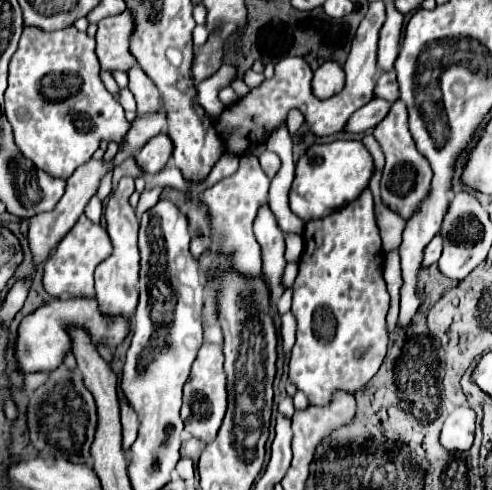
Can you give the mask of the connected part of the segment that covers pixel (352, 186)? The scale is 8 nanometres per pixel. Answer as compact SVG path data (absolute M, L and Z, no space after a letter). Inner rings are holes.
M336 140L330 144L312 146L296 164L296 178L290 188L290 208L304 222L324 218L340 206L346 206L368 188L374 174L374 160L362 142Z

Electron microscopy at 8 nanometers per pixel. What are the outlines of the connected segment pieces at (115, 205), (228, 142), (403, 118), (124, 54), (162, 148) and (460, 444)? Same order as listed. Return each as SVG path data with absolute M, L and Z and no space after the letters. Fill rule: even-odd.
M122 178L116 186L116 190L108 196L104 218L106 218L106 230L112 240L112 254L106 258L106 262L98 264L96 270L96 300L104 314L110 316L128 316L132 318L134 308L138 304L138 270L140 270L140 254L138 254L138 218L134 214L134 208L130 206L130 196L134 192L134 178Z
M372 2L368 8L368 14L360 22L354 38L354 46L350 50L350 56L346 60L346 86L340 92L340 96L332 96L328 100L320 100L312 94L313 71L302 58L286 56L276 64L276 72L270 80L264 80L260 86L250 88L246 96L240 96L236 102L226 106L226 110L218 118L210 118L216 134L222 138L226 152L242 156L256 150L260 144L266 142L266 136L278 130L286 124L286 116L290 110L298 108L304 114L304 122L310 134L314 136L330 136L342 130L350 114L358 108L362 108L372 98L374 90L374 76L378 72L376 68L376 46L378 46L378 34L382 28L382 22L386 20L386 4L384 2Z
M396 100L390 106L390 112L386 114L386 118L374 128L374 136L380 142L384 156L386 156L386 166L384 166L382 184L380 184L382 200L402 218L410 218L410 214L418 208L418 204L428 194L432 170L426 164L426 158L416 150L416 144L408 130L408 114L406 114L406 106L402 104L402 100Z
M124 10L118 16L104 18L98 22L96 32L96 54L102 70L128 70L136 64L134 56L128 50L132 34L132 12Z
M158 134L144 148L140 148L134 154L134 160L144 174L158 174L166 166L168 158L172 154L172 148L174 146L172 146L170 138L166 134Z
M460 406L444 422L440 444L448 454L464 454L474 440L474 420L476 414L468 406Z

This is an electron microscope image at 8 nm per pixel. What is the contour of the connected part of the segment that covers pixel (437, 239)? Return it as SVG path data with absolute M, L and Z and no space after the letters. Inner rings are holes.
M436 234L432 238L432 242L424 250L424 262L422 262L422 266L430 266L430 264L438 262L440 254L442 254L442 234Z

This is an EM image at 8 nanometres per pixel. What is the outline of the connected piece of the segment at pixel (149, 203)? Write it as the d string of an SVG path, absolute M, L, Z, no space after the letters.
M154 186L154 188L148 188L140 194L140 202L138 202L138 212L146 212L150 210L158 200L160 200L160 194L162 194L162 186Z

